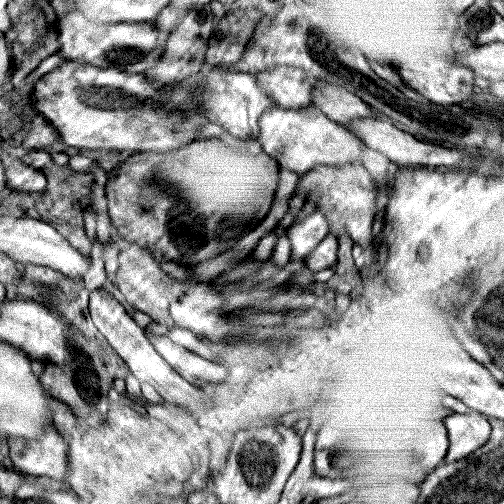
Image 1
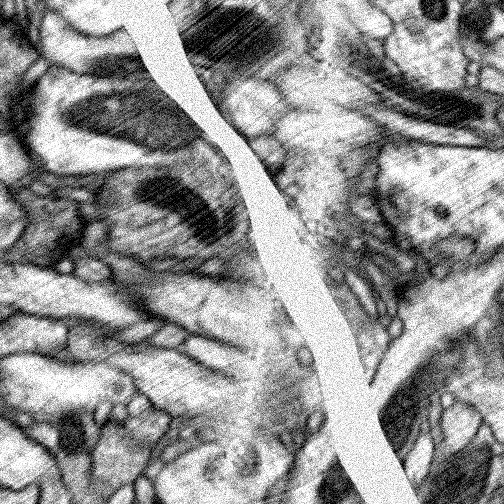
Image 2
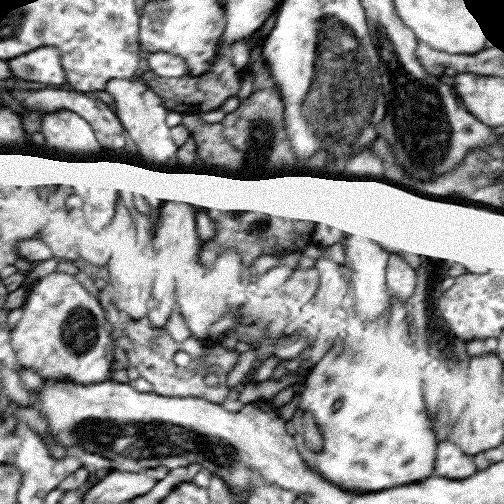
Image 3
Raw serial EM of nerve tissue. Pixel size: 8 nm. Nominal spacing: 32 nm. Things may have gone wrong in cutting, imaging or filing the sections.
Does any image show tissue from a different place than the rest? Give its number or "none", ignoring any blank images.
none

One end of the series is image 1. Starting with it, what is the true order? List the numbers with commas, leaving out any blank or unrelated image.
1, 2, 3

